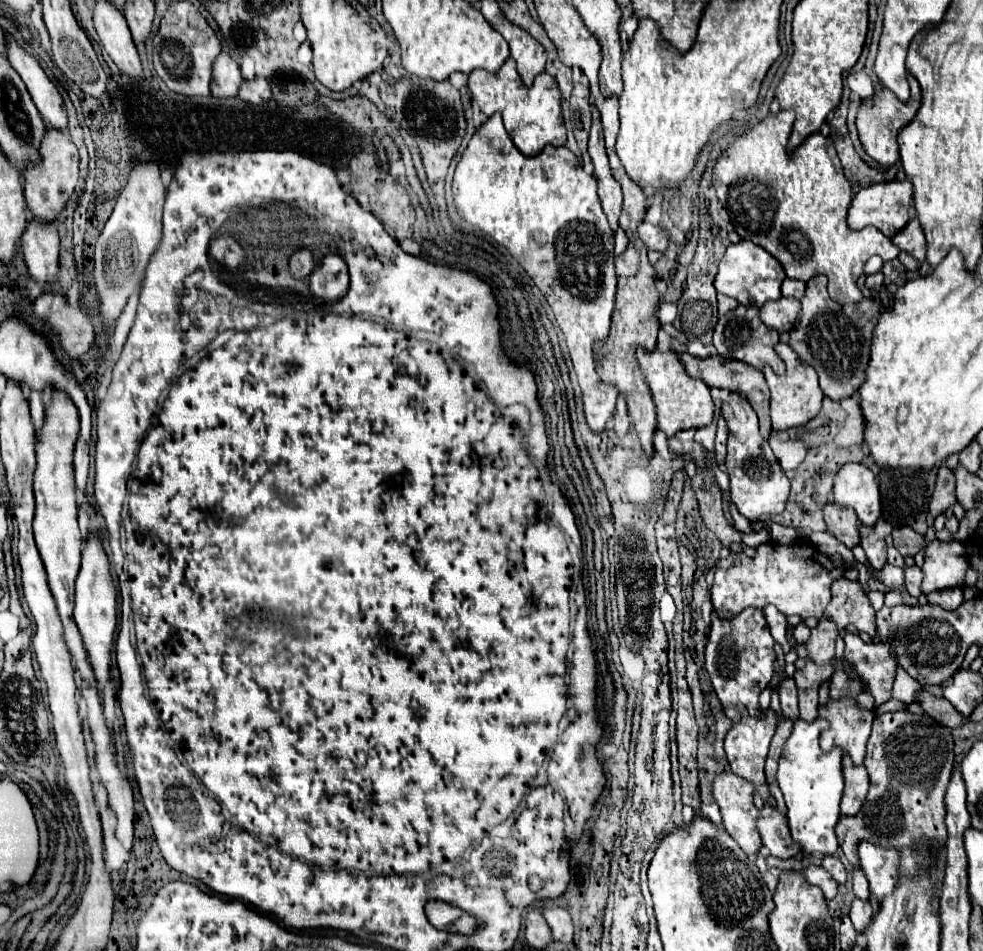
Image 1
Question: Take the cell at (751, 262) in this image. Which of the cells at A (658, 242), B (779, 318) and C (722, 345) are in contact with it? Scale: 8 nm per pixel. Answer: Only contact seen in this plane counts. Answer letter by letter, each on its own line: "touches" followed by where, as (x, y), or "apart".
A: apart
B: touches (770, 300)
C: touches (749, 305)

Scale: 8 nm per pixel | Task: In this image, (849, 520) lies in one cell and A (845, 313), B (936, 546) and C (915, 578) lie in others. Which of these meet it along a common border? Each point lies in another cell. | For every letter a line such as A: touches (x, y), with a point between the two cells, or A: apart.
A: apart
B: apart
C: apart

